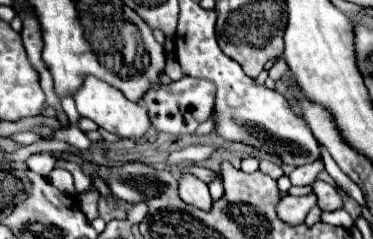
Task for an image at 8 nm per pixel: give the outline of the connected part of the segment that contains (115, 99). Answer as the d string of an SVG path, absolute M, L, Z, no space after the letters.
M88 76L82 84L82 88L76 92L74 96L74 102L76 102L76 108L80 112L80 116L84 118L90 118L94 120L100 128L120 136L120 138L140 138L148 132L150 128L150 120L146 116L146 110L138 104L138 102L130 102L118 88L94 78L94 76Z

